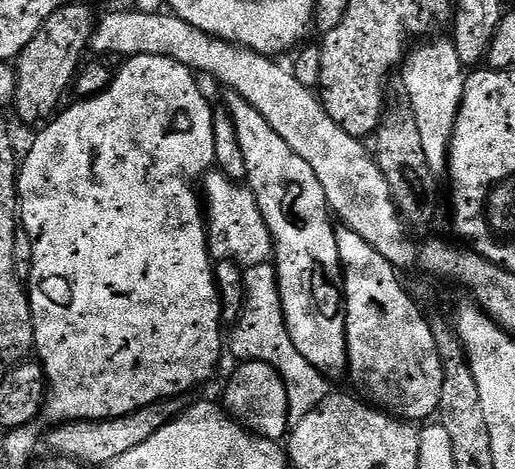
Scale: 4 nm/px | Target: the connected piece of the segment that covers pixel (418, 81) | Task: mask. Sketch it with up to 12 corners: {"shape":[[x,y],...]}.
{"shape":[[448,37],[410,53],[405,94],[446,173],[466,67]]}

